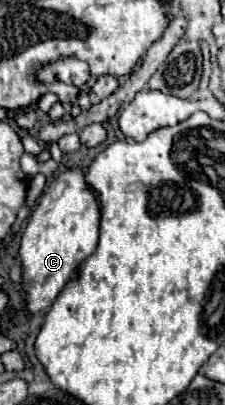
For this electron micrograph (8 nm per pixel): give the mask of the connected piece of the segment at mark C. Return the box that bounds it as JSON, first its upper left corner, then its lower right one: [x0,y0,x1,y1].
[18,168,100,316]

